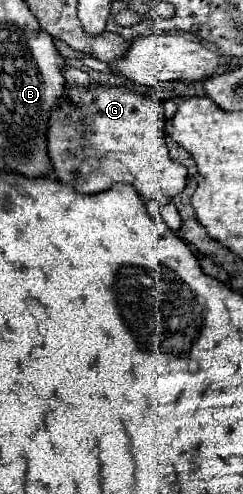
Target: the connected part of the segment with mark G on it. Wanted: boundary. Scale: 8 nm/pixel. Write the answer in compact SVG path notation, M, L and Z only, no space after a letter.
M94 85L90 89L70 89L60 101L60 109L52 113L48 129L48 155L54 165L54 173L62 183L70 183L82 195L94 195L108 191L114 183L132 185L142 199L172 201L186 187L186 167L168 157L164 141L164 113L162 103L150 101L126 87Z

